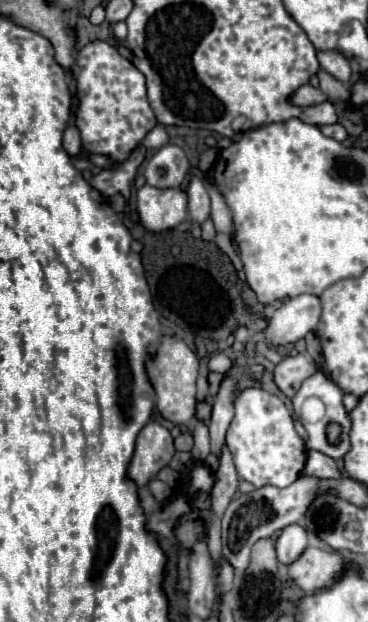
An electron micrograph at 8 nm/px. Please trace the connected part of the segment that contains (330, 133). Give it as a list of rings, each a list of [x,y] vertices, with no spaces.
[[[335,123],[335,125],[325,125],[325,127],[321,127],[321,131],[323,131],[327,137],[333,137],[335,141],[345,141],[345,139],[347,139],[347,131],[345,131],[345,127],[339,125],[339,123]]]

